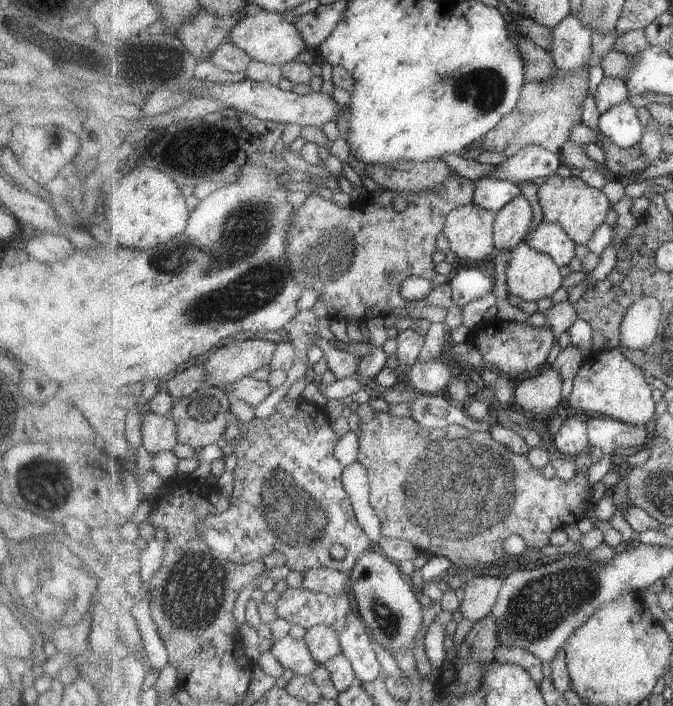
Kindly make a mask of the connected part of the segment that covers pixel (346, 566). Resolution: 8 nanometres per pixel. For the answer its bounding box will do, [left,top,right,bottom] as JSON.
[199,397,372,573]

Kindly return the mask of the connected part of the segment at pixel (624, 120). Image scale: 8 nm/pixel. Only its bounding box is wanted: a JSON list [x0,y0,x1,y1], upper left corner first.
[598,100,646,148]

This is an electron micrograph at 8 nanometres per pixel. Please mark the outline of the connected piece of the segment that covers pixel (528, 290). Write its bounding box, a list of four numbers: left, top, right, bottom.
[506,240,563,302]

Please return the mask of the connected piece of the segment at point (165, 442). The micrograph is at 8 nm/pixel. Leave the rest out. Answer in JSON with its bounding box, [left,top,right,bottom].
[142,410,179,454]

